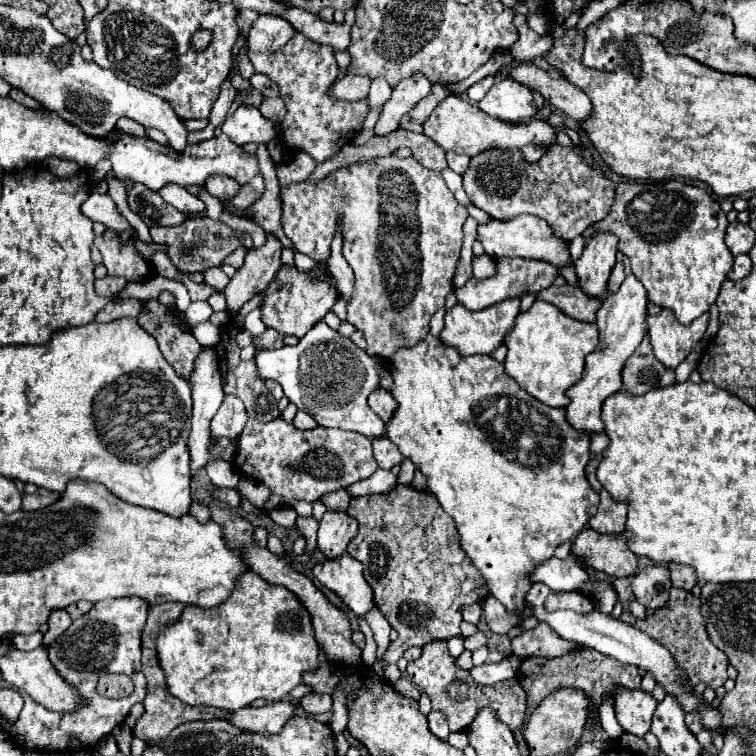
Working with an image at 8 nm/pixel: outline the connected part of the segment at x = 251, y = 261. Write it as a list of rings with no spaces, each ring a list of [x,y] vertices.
[[[273,232],[265,234],[265,244],[261,248],[247,250],[243,266],[237,268],[235,276],[223,290],[231,314],[235,314],[247,300],[259,294],[269,280],[273,280],[277,268],[281,266],[281,250],[283,244]]]

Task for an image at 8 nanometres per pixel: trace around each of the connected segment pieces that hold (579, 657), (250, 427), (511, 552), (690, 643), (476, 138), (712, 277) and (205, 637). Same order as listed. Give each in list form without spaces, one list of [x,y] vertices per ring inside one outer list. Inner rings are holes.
[[[581,648],[577,652],[571,652],[561,658],[525,658],[519,668],[517,680],[527,692],[527,708],[533,712],[543,698],[549,694],[561,690],[561,688],[581,688],[591,704],[601,704],[601,698],[605,692],[613,694],[615,686],[621,684],[625,688],[637,688],[641,684],[641,674],[635,666],[621,664],[611,656],[605,656],[601,652],[591,652],[591,648]]]
[[[283,418],[269,424],[249,420],[237,438],[233,466],[241,476],[265,484],[271,490],[271,496],[263,506],[265,514],[269,514],[273,506],[293,506],[295,502],[315,502],[317,498],[321,498],[329,510],[347,510],[351,502],[347,486],[369,478],[379,468],[373,458],[369,438],[357,432],[323,426],[315,430],[299,430],[293,424],[287,424]]]
[[[427,336],[421,344],[413,346],[413,348],[401,348],[397,350],[397,356],[391,358],[393,368],[391,368],[391,376],[393,376],[393,388],[391,394],[397,400],[399,408],[393,414],[393,420],[387,424],[387,436],[399,446],[399,450],[403,452],[403,456],[411,458],[413,464],[427,476],[427,488],[429,492],[439,500],[439,504],[443,506],[443,510],[455,520],[455,528],[461,536],[461,548],[467,554],[467,558],[475,564],[475,568],[479,570],[479,574],[483,576],[483,580],[487,582],[489,594],[493,598],[497,598],[507,612],[521,616],[525,610],[525,596],[529,592],[529,588],[533,586],[531,574],[537,566],[541,566],[543,562],[547,562],[555,548],[561,546],[563,542],[575,540],[577,534],[589,524],[589,520],[597,514],[597,506],[599,506],[599,494],[591,488],[589,480],[587,480],[587,464],[589,464],[589,456],[591,456],[591,440],[589,434],[583,430],[575,430],[569,422],[567,422],[567,414],[565,408],[551,408],[543,402],[539,402],[537,398],[529,396],[511,376],[505,374],[503,364],[493,360],[487,354],[475,354],[475,356],[461,356],[455,348],[445,346],[441,340]]]
[[[671,588],[667,604],[663,608],[657,608],[651,616],[641,620],[641,618],[635,618],[631,612],[623,612],[619,616],[619,620],[629,624],[629,626],[635,626],[635,628],[643,630],[647,636],[653,636],[653,640],[657,640],[661,646],[665,646],[671,652],[671,656],[675,658],[679,670],[685,672],[691,686],[697,686],[699,682],[705,682],[709,688],[717,690],[719,686],[725,684],[729,660],[727,660],[725,652],[721,652],[717,646],[711,644],[711,640],[705,632],[703,616],[701,616],[701,602],[691,592]]]
[[[447,96],[443,102],[437,104],[437,108],[431,112],[429,120],[423,124],[425,136],[429,136],[433,142],[437,142],[445,152],[475,156],[491,148],[523,148],[533,146],[541,150],[549,150],[557,142],[555,128],[545,118],[531,118],[529,122],[505,122],[489,116],[483,112],[477,104],[471,104],[459,96]]]
[[[681,180],[667,182],[637,182],[615,184],[615,202],[605,220],[591,226],[587,232],[609,232],[619,238],[619,250],[631,260],[633,274],[643,282],[649,292],[651,302],[671,308],[681,324],[691,324],[701,314],[709,312],[711,304],[717,300],[721,284],[733,268],[733,254],[725,244],[727,216],[719,202],[709,196],[705,188]]]
[[[255,572],[245,574],[233,596],[211,610],[185,606],[181,618],[161,630],[161,636],[157,638],[157,652],[165,670],[167,688],[173,692],[173,696],[191,706],[205,704],[233,712],[247,708],[257,698],[267,702],[283,700],[303,682],[305,672],[315,672],[321,664],[319,644],[315,640],[313,622],[307,608],[291,590],[273,586]]]

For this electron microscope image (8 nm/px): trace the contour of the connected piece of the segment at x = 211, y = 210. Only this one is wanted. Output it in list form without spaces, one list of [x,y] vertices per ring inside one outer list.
[[[203,186],[203,190],[198,195],[198,198],[200,198],[206,205],[206,216],[212,220],[219,221],[223,211],[219,199],[211,196],[207,192],[205,186]]]

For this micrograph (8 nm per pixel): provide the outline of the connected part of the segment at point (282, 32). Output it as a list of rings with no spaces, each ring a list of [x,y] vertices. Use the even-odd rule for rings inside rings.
[[[261,16],[247,38],[249,50],[259,54],[271,54],[275,50],[281,50],[295,34],[295,28],[279,18],[279,16]]]

